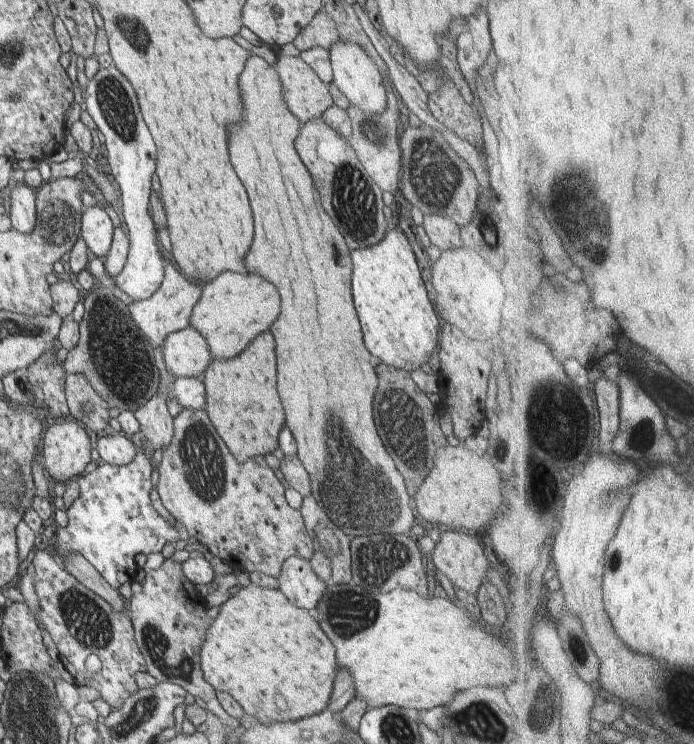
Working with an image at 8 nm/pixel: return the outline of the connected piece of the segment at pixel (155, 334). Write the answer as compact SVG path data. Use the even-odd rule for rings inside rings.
M167 260L166 268L164 269L164 279L160 284L159 290L156 290L156 293L152 294L152 297L147 300L134 301L133 304L127 306L128 312L135 326L143 333L146 341L156 350L156 347L163 346L164 340L172 332L186 329L189 326L192 310L195 303L200 299L202 290L202 284L186 279Z

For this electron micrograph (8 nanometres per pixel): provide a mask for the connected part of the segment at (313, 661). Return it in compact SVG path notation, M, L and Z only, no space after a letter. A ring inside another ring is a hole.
M251 583L236 588L232 595L221 604L218 616L202 642L200 666L206 682L216 692L231 694L244 712L257 718L260 723L296 722L326 710L339 669L334 646L314 616L308 609L292 604L278 589L262 588Z

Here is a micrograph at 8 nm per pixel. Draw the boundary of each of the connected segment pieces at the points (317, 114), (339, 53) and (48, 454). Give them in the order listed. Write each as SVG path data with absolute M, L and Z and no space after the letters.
M279 56L275 68L280 76L280 82L282 82L284 100L286 100L290 112L300 120L302 125L308 120L321 118L322 113L334 105L328 90L330 85L320 80L318 74L302 60L301 56Z
M338 40L329 48L329 58L333 72L333 82L346 96L350 105L357 106L366 114L382 114L386 108L386 89L378 64L360 48L356 42Z
M76 420L56 422L42 442L45 473L54 489L80 477L91 461L92 442Z

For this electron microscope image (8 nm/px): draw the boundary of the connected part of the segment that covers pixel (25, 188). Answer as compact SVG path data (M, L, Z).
M12 182L7 190L10 196L11 225L22 234L30 234L35 230L37 220L36 191L25 182Z

